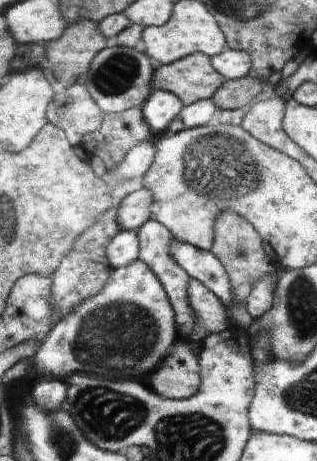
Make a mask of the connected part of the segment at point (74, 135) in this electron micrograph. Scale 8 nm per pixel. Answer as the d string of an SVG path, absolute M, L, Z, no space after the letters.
M78 82L69 89L58 89L47 108L47 120L66 132L71 143L81 146L85 137L99 129L106 114L93 101L84 84Z

